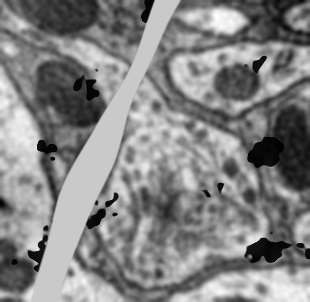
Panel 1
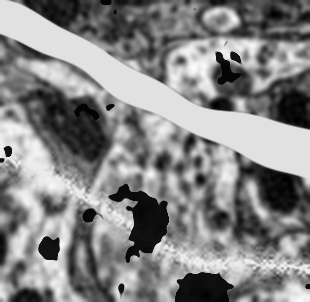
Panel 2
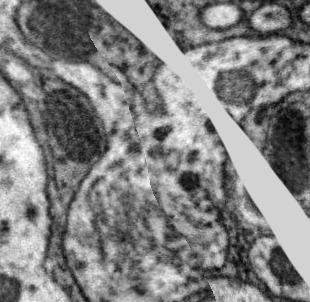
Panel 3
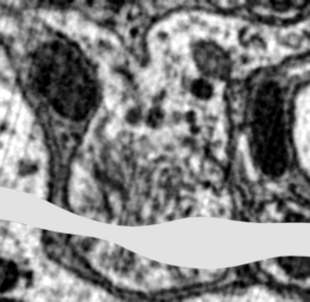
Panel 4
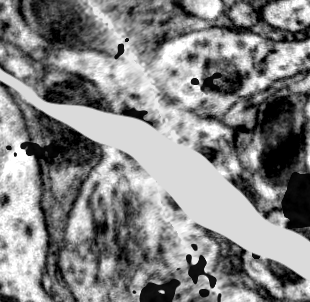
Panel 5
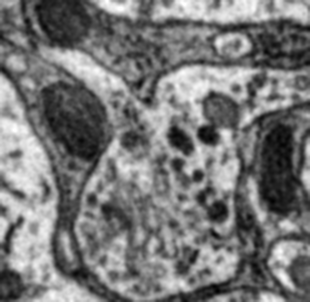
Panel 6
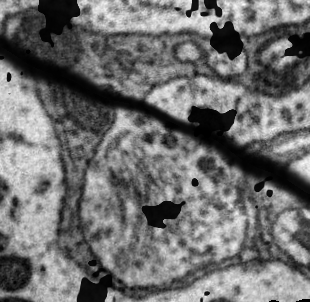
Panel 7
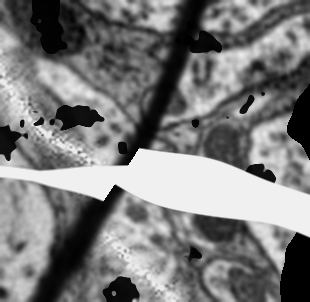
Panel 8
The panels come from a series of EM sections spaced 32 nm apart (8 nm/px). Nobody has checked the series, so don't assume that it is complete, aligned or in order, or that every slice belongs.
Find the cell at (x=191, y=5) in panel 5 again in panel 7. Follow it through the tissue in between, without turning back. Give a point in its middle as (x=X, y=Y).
(x=189, y=52)

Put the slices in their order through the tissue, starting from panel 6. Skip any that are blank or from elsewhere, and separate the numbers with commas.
6, 2, 4, 7, 3, 5, 8, 1

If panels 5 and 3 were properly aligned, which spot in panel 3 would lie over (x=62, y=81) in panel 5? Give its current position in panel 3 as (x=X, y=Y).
(x=58, y=88)

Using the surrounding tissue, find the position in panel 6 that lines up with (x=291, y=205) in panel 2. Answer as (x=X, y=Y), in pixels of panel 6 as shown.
(x=287, y=207)

